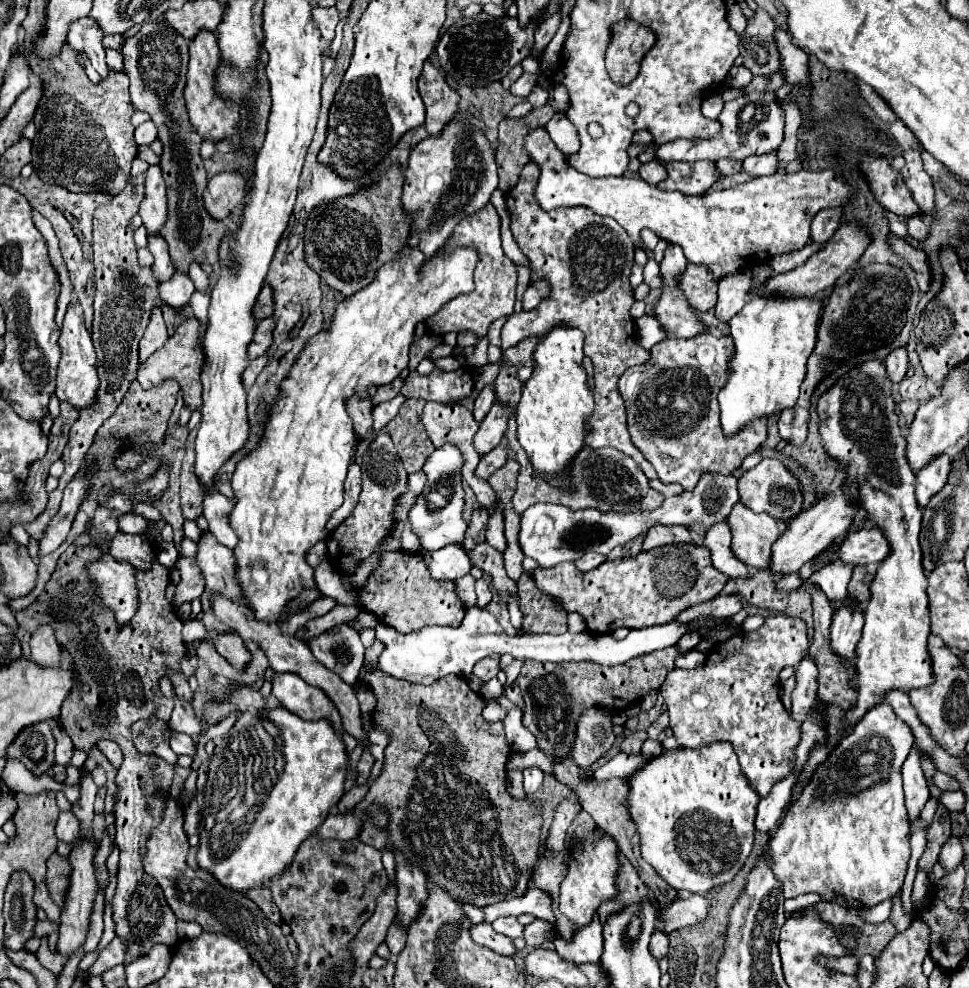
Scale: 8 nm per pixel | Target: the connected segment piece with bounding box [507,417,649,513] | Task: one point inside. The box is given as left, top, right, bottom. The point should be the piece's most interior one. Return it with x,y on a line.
606,479

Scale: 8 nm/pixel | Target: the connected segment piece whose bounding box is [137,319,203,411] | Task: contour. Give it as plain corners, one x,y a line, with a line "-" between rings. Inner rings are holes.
187,319
183,321
175,335
167,339
167,343
155,351
145,363
139,365
139,371
137,371
137,381
141,383
143,389
151,389
155,385
159,385
163,379
167,377
173,377
179,381
181,389
183,389
183,399
185,399
185,407
189,407
191,411
199,409
201,405
201,365
203,365
203,349
201,345
197,343
199,339
199,321
197,319

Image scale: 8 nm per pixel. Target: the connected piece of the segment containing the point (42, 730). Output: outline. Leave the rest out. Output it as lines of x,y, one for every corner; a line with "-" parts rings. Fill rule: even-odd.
47,721
23,729
9,745
7,755
21,761
33,775
43,775
55,765
55,737

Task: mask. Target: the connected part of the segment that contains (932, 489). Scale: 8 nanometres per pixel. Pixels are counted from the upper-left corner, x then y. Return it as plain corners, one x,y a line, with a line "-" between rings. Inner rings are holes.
941,455
941,457
933,459
925,469
921,469
917,473
915,497
917,497
917,503
921,505
921,509
925,509
929,499
945,487
951,463
953,463
953,459
949,455

